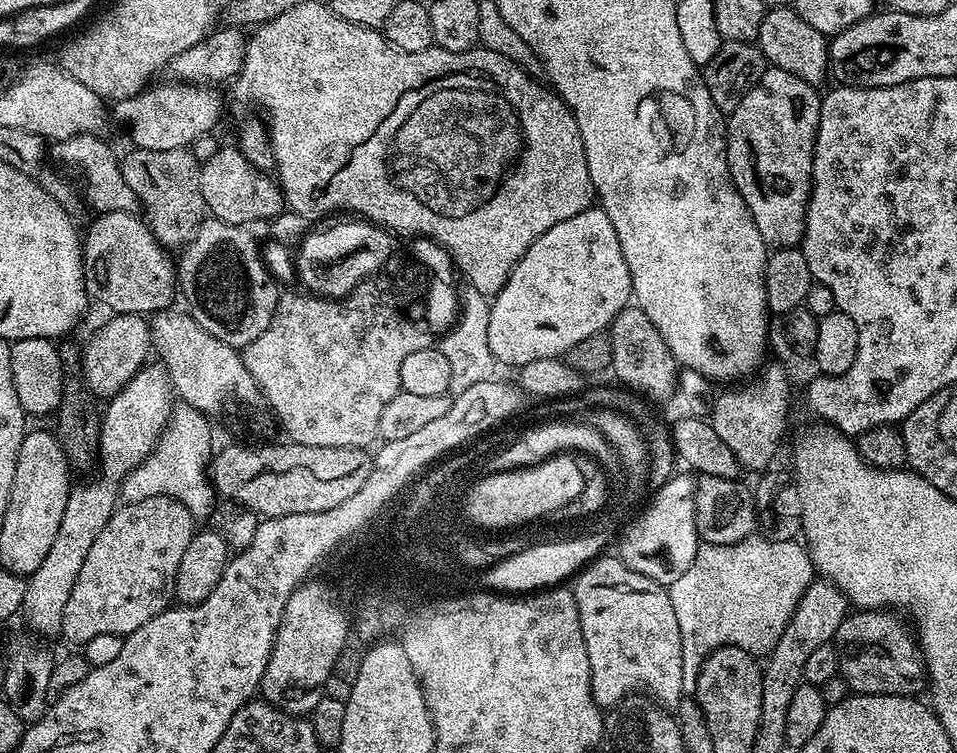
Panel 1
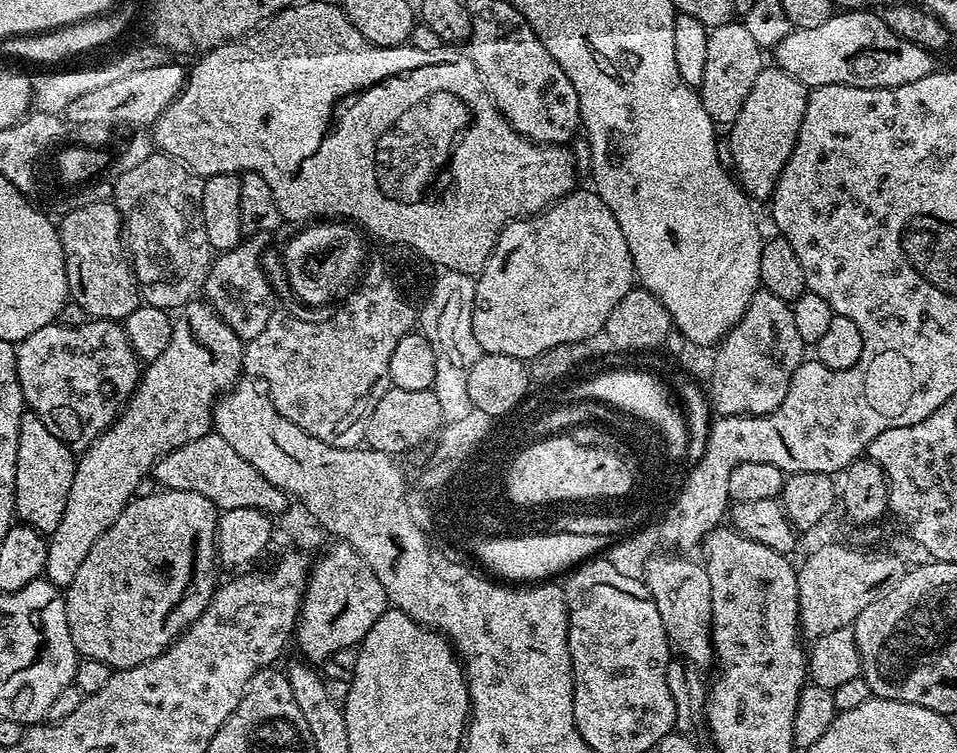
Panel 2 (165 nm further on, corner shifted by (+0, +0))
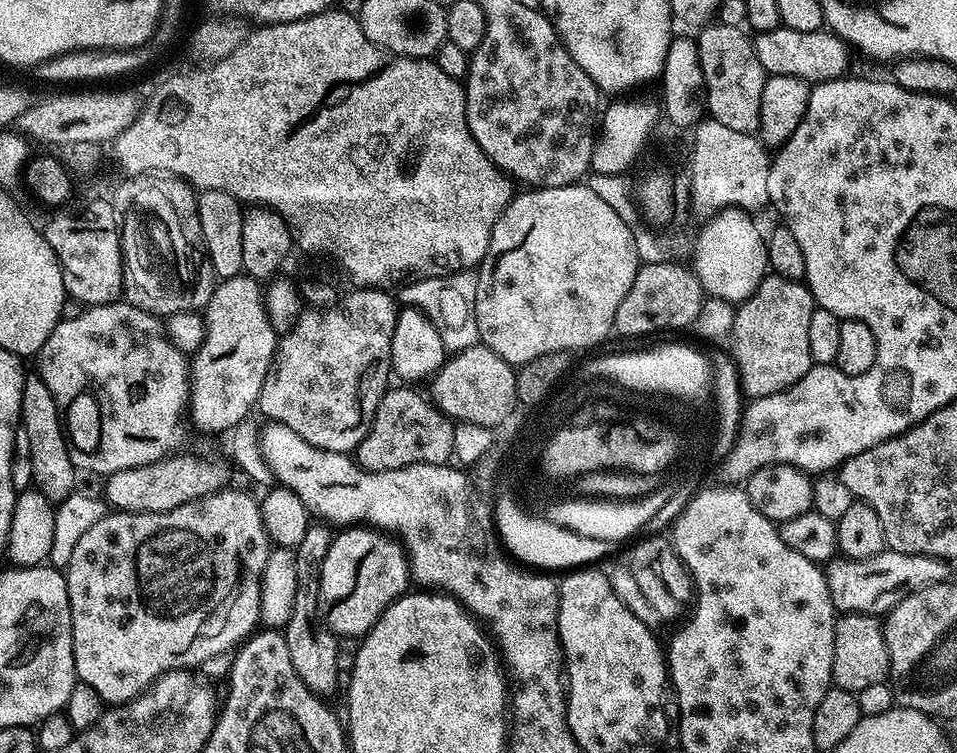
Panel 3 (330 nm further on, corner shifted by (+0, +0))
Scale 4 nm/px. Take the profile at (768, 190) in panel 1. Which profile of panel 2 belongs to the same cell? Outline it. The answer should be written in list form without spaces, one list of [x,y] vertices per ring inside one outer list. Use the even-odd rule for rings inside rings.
[[[766,66],[758,74],[754,86],[750,86],[750,94],[746,94],[738,118],[730,125],[728,152],[732,155],[731,167],[740,187],[753,201],[767,201],[776,189],[776,180],[796,145],[798,130],[806,114],[808,93],[809,89],[798,82],[798,78],[775,66]]]

